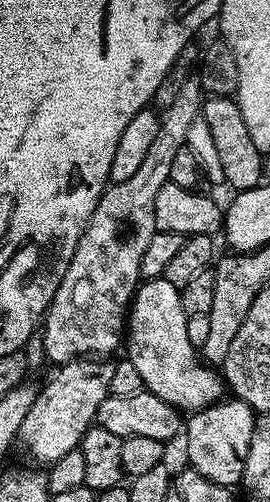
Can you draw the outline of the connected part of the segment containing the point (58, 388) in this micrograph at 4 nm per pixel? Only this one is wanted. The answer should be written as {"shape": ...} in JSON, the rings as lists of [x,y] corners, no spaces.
{"shape":[[[81,358],[69,364],[59,365],[56,373],[43,385],[39,385],[34,406],[30,414],[22,421],[18,437],[19,447],[24,447],[40,466],[51,466],[62,454],[80,447],[80,440],[88,432],[90,425],[98,414],[98,406],[109,396],[110,378],[107,374],[100,376],[100,368],[95,359]]]}

